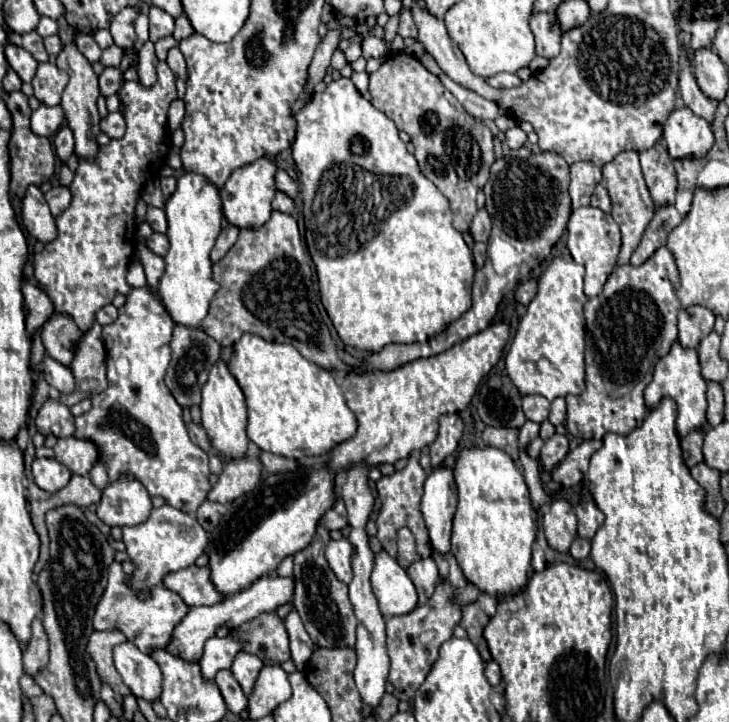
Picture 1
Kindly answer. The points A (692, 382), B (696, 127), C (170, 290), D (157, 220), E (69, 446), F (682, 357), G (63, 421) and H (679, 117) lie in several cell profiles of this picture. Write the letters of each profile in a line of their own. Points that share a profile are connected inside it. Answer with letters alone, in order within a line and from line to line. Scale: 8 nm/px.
A F
B H
C
D
E
G

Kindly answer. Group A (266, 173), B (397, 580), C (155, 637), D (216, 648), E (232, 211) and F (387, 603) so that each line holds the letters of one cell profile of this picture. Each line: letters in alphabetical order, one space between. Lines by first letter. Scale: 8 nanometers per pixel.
A E
B F
C
D

